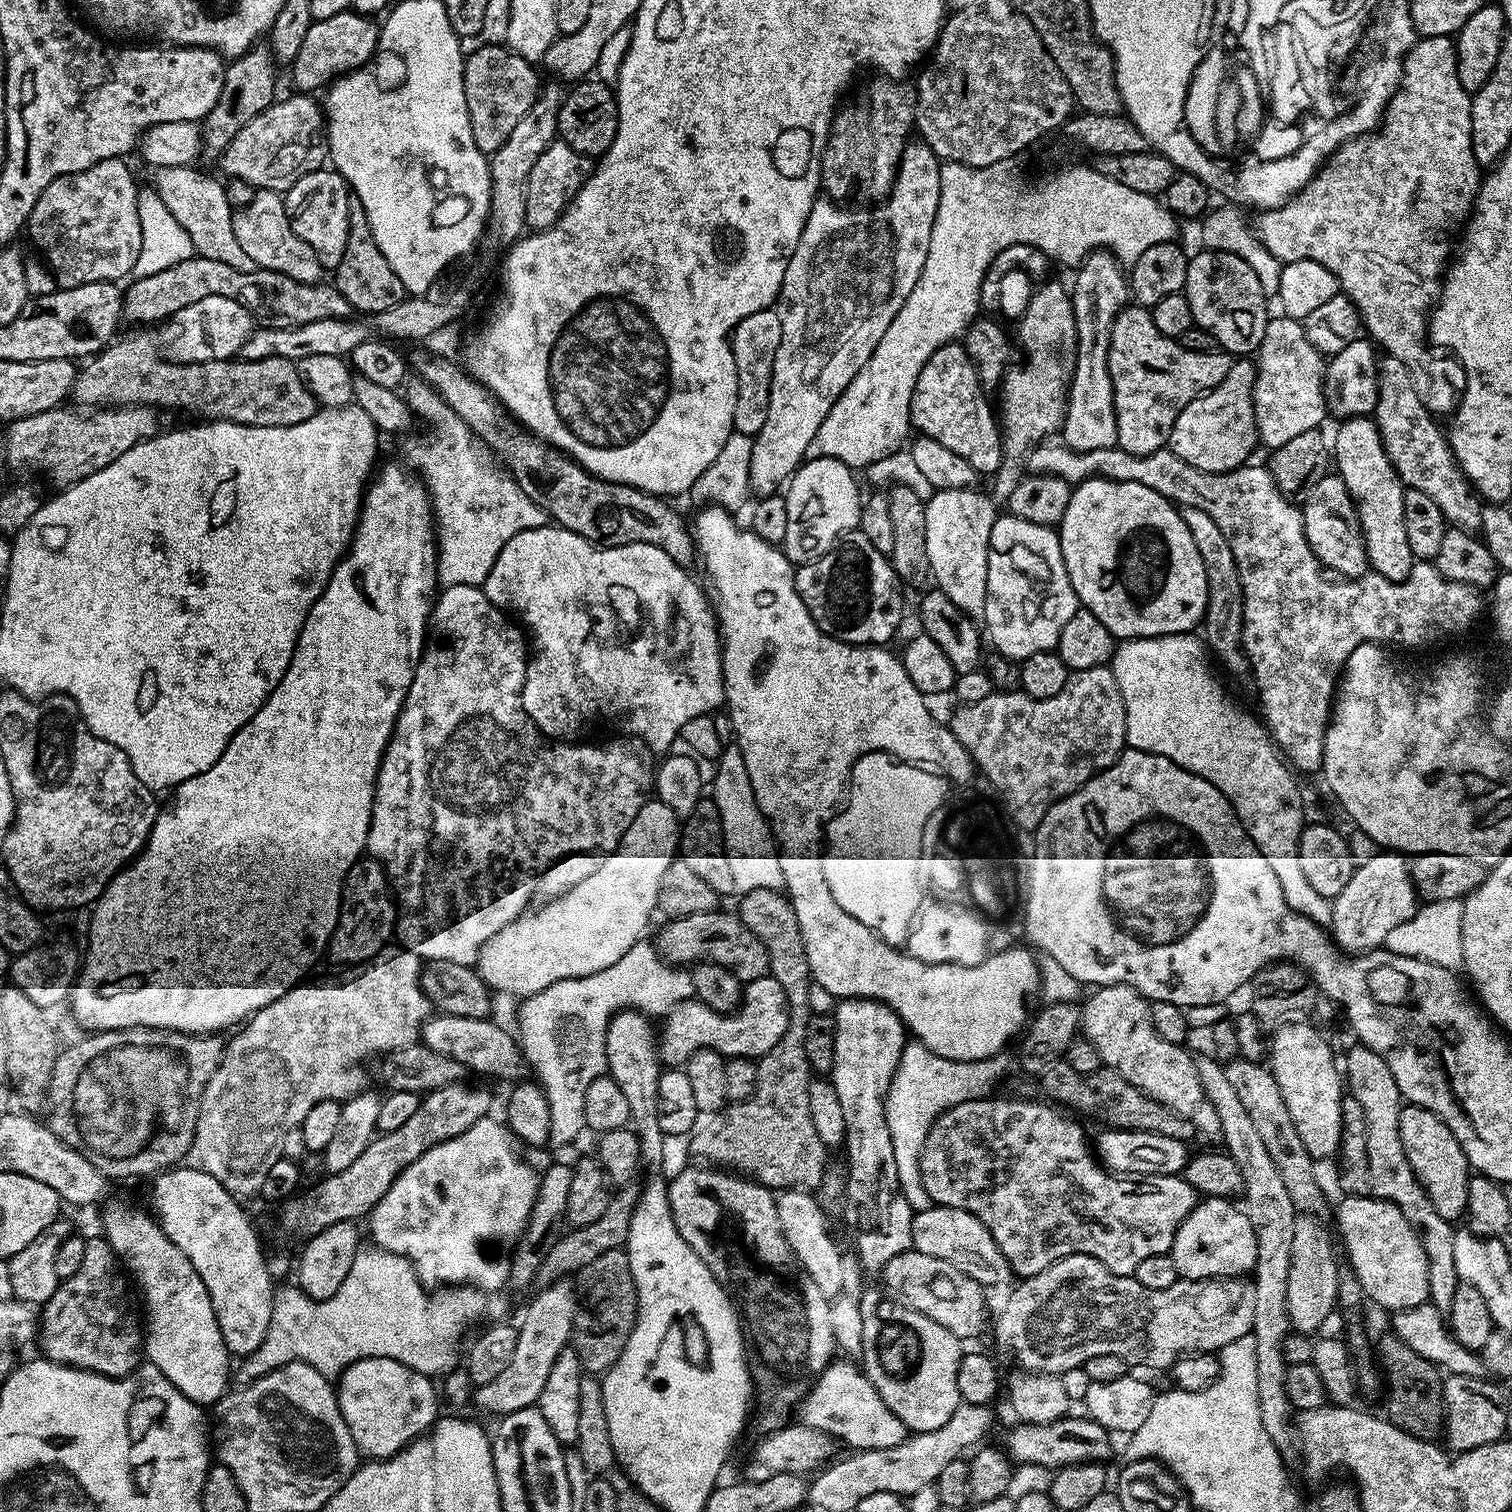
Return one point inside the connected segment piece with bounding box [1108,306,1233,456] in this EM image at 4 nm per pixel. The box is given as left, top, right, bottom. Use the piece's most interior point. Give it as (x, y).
(1154, 378)

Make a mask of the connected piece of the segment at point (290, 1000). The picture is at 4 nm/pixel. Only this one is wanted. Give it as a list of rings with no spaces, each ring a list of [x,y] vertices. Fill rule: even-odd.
[[[389,946],[383,948],[372,959],[365,960],[353,972],[356,973],[353,976],[346,977],[345,980],[332,980],[329,984],[308,984],[309,982],[297,984],[286,994],[282,994],[282,998],[270,1002],[270,1006],[253,1012],[247,1023],[235,1033],[237,1036],[232,1041],[230,1039],[227,1041],[224,1054],[220,1058],[220,1064],[214,1070],[210,1082],[206,1082],[206,1090],[200,1099],[200,1113],[194,1130],[194,1142],[190,1146],[186,1160],[191,1167],[200,1168],[206,1174],[210,1174],[210,1178],[218,1178],[218,1182],[222,1182],[222,1186],[226,1186],[226,1190],[231,1196],[245,1198],[244,1196],[253,1195],[255,1197],[260,1193],[262,1181],[270,1171],[270,1166],[274,1166],[274,1162],[278,1162],[283,1157],[284,1137],[290,1131],[300,1127],[301,1122],[306,1118],[306,1114],[310,1114],[311,1108],[318,1106],[318,1102],[326,1102],[327,1100],[343,1102],[369,1087],[368,1076],[364,1073],[363,1066],[360,1065],[363,1060],[368,1060],[371,1056],[379,1058],[394,1051],[395,1048],[408,1048],[421,1039],[424,1024],[433,1015],[434,1007],[423,992],[421,984],[422,961],[420,957],[406,947]]]

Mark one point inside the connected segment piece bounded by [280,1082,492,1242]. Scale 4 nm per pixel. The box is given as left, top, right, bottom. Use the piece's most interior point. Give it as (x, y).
(351, 1194)

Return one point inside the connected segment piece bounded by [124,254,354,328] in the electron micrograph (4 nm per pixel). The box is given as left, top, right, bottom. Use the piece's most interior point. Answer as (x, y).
(277, 301)

